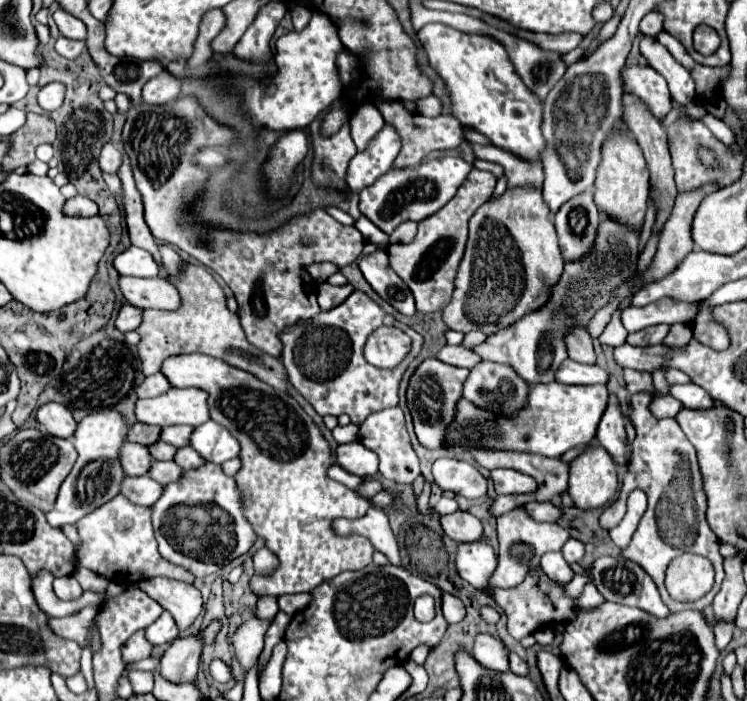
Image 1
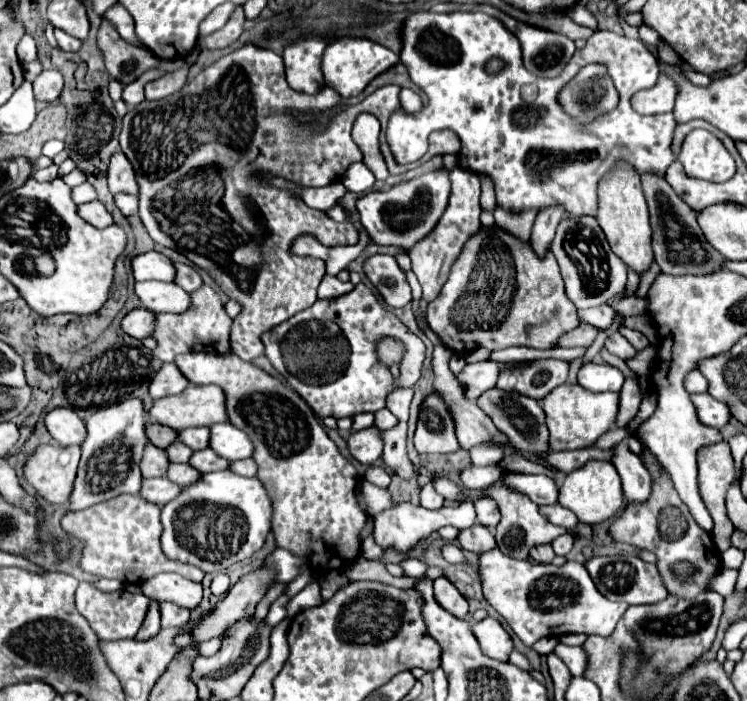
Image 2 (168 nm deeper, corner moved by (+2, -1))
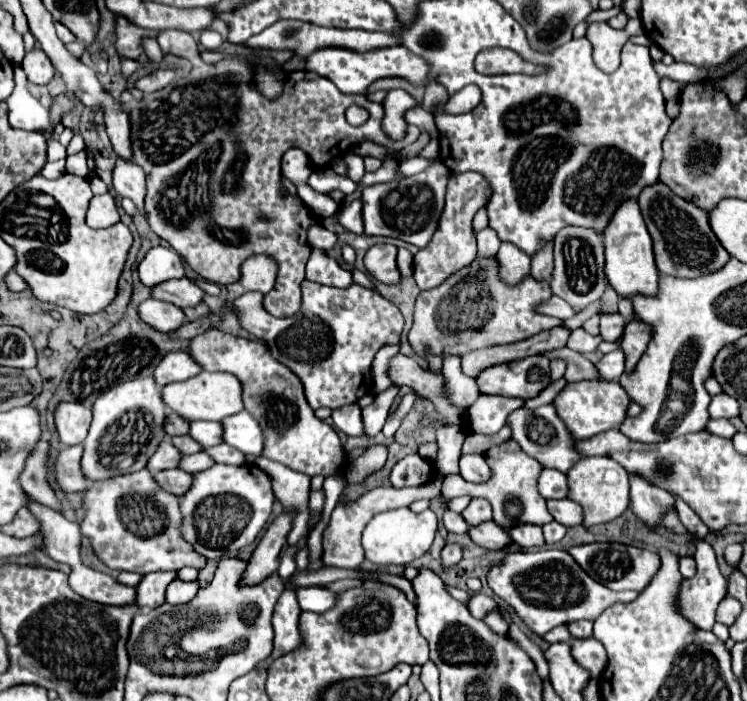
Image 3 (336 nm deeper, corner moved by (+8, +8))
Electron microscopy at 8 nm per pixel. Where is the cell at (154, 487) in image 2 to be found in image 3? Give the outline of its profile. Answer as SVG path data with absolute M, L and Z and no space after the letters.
M170 469L170 471L158 471L154 477L162 489L168 489L168 493L176 493L182 497L192 487L194 475L182 469Z

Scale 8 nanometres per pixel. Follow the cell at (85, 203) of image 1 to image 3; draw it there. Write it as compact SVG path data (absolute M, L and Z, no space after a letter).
M110 193L106 195L94 195L86 213L86 223L90 227L110 227L120 221L116 201Z

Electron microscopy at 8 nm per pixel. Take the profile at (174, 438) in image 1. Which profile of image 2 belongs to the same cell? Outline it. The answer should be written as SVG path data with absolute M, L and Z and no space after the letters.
M186 428L186 430L178 432L178 440L192 450L208 448L208 438L210 438L208 428Z

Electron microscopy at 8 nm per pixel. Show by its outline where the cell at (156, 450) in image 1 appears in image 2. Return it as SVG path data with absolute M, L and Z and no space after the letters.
M178 440L172 446L166 448L166 456L168 456L170 462L186 462L188 456L190 456L190 452L192 450L188 446L184 446L182 442L178 442Z

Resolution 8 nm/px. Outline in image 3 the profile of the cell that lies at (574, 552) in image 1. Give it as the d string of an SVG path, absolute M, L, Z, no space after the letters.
M558 521L546 523L546 525L542 525L542 529L544 529L544 539L546 539L546 543L548 543L548 545L562 541L562 537L566 535L566 527L564 527L564 525L560 525Z

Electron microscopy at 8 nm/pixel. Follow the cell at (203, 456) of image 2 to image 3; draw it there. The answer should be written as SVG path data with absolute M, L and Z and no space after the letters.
M216 445L212 449L204 449L216 463L228 463L228 465L244 465L246 463L246 455L240 453L238 449L230 447L230 445Z

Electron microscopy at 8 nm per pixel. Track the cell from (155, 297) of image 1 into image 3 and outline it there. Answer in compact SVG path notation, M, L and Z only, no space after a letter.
M176 279L176 281L168 281L168 283L160 283L158 287L152 289L152 297L174 303L182 309L186 307L196 307L204 301L204 291L190 279Z

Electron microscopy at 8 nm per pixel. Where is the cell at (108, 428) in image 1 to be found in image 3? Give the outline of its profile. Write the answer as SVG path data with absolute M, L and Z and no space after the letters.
M124 381L120 385L114 385L112 389L98 395L92 405L92 413L94 419L84 441L82 457L84 473L88 473L88 479L92 481L144 469L158 443L166 439L164 421L168 411L156 381Z

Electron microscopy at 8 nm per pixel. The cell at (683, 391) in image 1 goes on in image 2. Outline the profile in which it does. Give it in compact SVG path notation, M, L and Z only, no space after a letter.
M690 394L690 400L696 408L698 420L706 426L714 426L714 428L722 428L728 420L730 420L730 410L724 402L714 400L710 394Z

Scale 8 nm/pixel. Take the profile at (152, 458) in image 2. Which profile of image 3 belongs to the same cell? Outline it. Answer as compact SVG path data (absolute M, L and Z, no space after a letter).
M168 439L168 441L160 443L160 449L156 449L152 459L148 461L148 469L152 473L158 473L162 469L176 469L180 465L180 459L182 459L182 453Z

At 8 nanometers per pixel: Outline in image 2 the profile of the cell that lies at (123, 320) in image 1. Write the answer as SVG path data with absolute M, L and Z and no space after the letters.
M134 308L122 318L122 330L132 338L146 338L154 330L154 312L146 308Z

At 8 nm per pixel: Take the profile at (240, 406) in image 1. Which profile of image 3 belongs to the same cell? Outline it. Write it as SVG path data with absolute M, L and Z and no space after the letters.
M210 329L190 341L190 351L206 371L228 371L244 381L244 407L260 421L264 429L264 457L280 461L310 477L328 477L340 471L346 463L346 451L338 433L314 415L314 409L304 397L300 379L272 357L268 345Z

